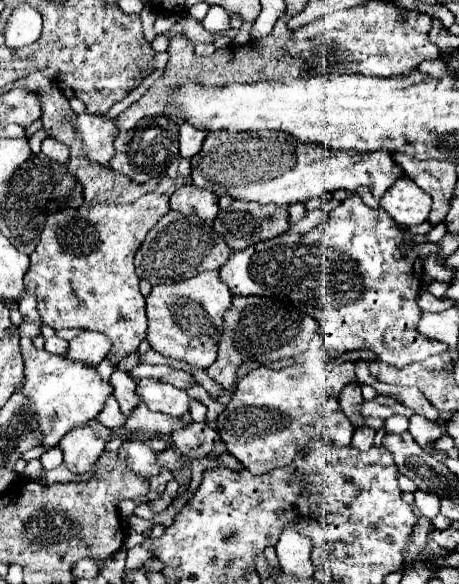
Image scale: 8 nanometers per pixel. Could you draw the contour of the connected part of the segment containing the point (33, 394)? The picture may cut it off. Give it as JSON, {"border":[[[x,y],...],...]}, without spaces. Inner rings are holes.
{"border":[[[26,336],[20,338],[20,346],[26,364],[26,380],[16,388],[16,392],[24,394],[30,400],[30,416],[42,420],[40,444],[44,448],[54,448],[72,428],[88,424],[98,416],[98,412],[104,408],[106,398],[112,394],[112,388],[108,382],[100,380],[94,368],[86,368],[84,364],[48,354],[46,350],[36,350],[32,340]]]}

